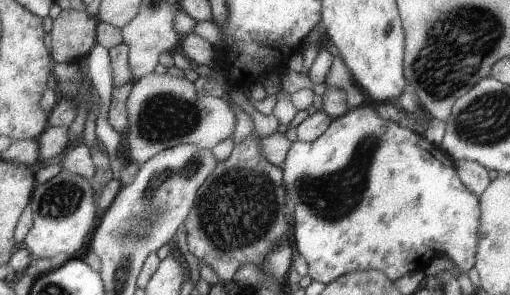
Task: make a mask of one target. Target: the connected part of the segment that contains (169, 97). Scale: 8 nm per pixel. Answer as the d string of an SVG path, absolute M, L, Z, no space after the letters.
M153 72L134 82L126 107L128 107L130 123L125 136L128 138L132 160L140 164L144 164L156 153L177 144L190 144L200 149L211 149L227 137L232 137L236 125L236 113L228 102L222 98L198 95L194 82L188 81L187 78L170 75L168 72L162 75Z

